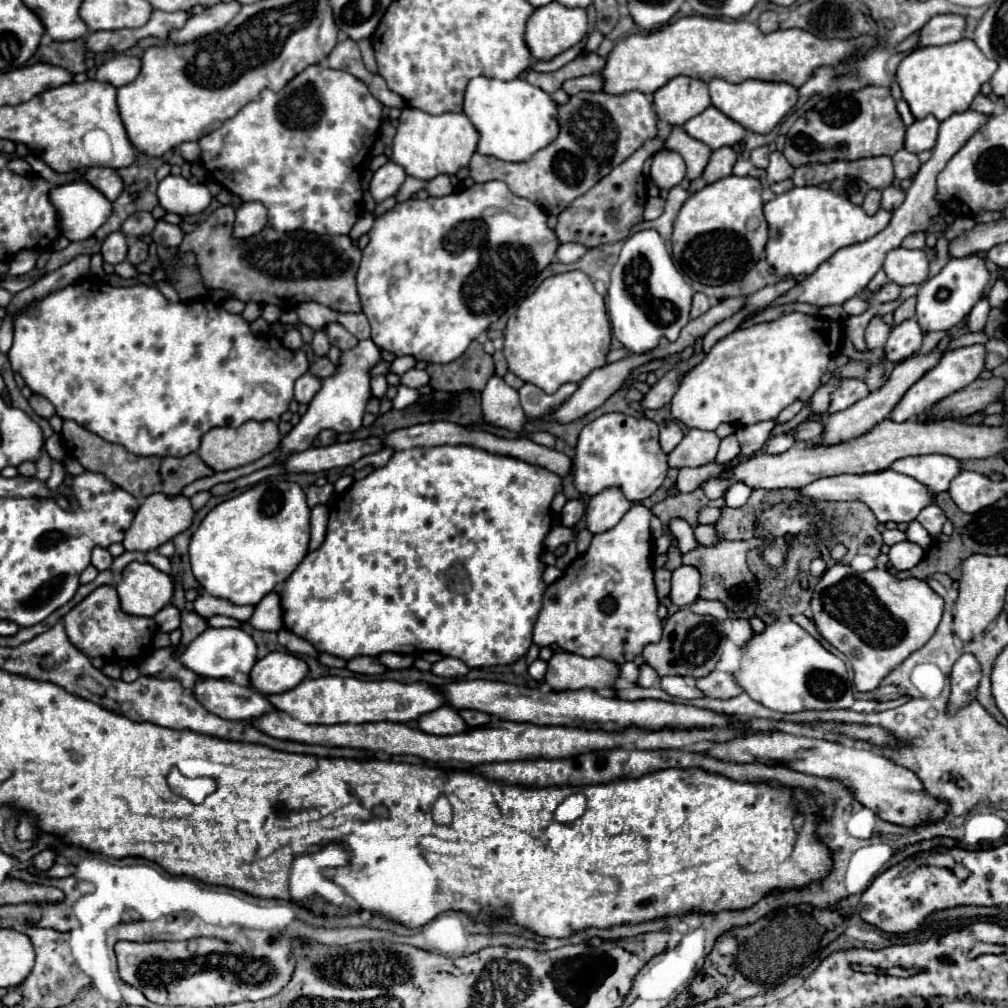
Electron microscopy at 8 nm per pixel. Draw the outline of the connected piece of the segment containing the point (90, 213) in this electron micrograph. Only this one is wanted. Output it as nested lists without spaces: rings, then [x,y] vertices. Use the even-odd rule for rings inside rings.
[[[34,154],[26,156],[28,164],[32,166],[32,170],[42,176],[46,182],[52,184],[50,190],[50,202],[56,206],[58,210],[58,218],[60,218],[60,230],[68,240],[86,240],[90,238],[110,216],[110,206],[112,202],[98,190],[94,190],[94,186],[90,186],[88,182],[80,180],[80,178],[70,178],[68,174],[58,174],[54,172],[46,162],[42,162],[40,158],[36,158]]]

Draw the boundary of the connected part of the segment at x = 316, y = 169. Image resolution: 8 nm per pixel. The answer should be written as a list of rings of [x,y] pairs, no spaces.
[[[312,64],[282,90],[264,90],[260,100],[246,104],[234,118],[226,120],[198,144],[210,178],[244,202],[262,202],[268,208],[268,224],[274,226],[274,230],[348,234],[362,208],[360,166],[364,162],[364,150],[368,148],[368,140],[378,132],[380,120],[382,104],[370,94],[362,80],[344,70]]]

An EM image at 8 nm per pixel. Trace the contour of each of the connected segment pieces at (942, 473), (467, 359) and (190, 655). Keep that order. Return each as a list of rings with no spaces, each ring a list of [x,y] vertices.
[[[922,454],[898,458],[890,468],[918,478],[922,484],[930,486],[932,494],[938,494],[950,488],[952,478],[956,478],[962,470],[962,462],[944,454]]]
[[[474,340],[460,358],[448,364],[428,364],[426,372],[430,374],[430,386],[434,390],[482,390],[494,374],[494,362],[482,350],[482,344]]]
[[[206,628],[196,640],[188,644],[188,648],[176,658],[184,668],[206,676],[206,678],[234,678],[236,672],[248,674],[256,664],[256,642],[250,634],[240,628]]]

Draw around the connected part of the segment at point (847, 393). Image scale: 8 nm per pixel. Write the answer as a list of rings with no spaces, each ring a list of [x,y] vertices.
[[[856,378],[842,380],[840,386],[838,386],[838,390],[832,394],[832,402],[830,402],[830,408],[828,408],[828,416],[850,408],[854,402],[866,398],[866,394],[868,394],[868,386],[862,380],[856,380]]]

